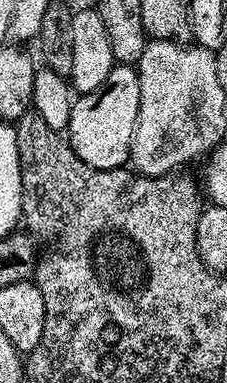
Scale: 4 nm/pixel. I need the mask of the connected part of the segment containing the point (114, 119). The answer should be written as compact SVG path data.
M113 64L106 83L72 102L66 140L86 163L95 169L119 169L129 160L132 128L138 119L138 75L130 65Z

